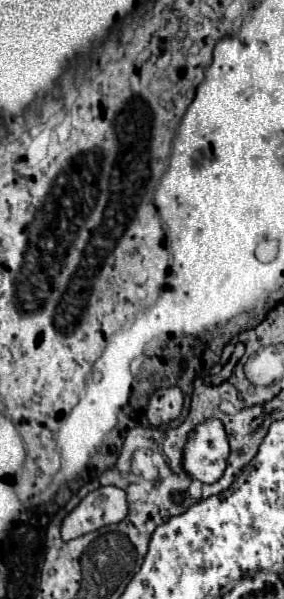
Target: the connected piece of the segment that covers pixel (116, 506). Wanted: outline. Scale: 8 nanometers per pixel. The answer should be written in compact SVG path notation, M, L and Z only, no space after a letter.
M101 487L89 493L63 521L61 537L71 541L105 525L119 523L127 517L127 495L117 487Z

